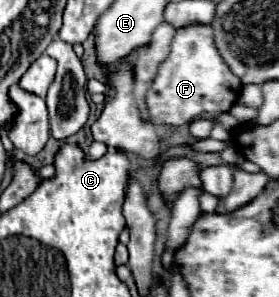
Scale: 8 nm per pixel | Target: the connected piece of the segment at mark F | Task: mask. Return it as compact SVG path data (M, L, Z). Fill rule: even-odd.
M191 22L189 26L177 28L169 56L159 64L157 76L145 96L145 104L153 124L187 126L203 112L209 112L211 116L229 112L231 106L239 100L241 88L241 78L229 70L219 50L215 48L213 26Z

